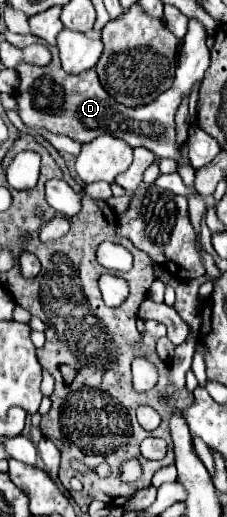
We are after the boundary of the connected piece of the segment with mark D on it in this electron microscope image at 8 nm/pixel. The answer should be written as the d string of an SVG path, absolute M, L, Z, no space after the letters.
M190 18L188 22L188 32L180 46L174 86L160 94L154 102L138 108L128 108L124 104L118 104L112 96L108 96L94 70L76 76L64 72L60 66L58 48L48 46L48 50L52 52L52 62L48 66L20 64L16 68L20 78L16 100L20 106L20 118L28 128L46 128L54 134L66 134L76 142L90 142L96 136L110 134L122 138L132 148L144 146L152 150L158 158L172 158L180 162L180 150L176 150L174 114L182 98L190 94L192 86L204 78L204 72L210 66L210 52L206 48L206 28L200 20Z

